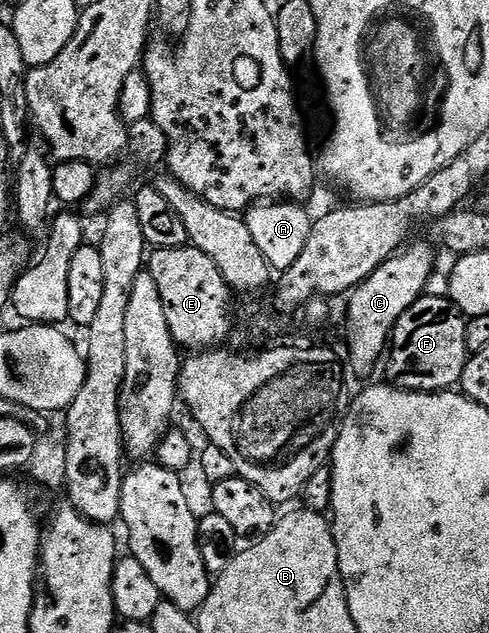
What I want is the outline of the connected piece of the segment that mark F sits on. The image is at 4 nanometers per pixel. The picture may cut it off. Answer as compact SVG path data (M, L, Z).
M425 295L418 298L410 307L410 311L406 311L402 315L402 319L398 319L398 323L392 329L391 352L386 357L386 365L388 361L387 380L396 388L408 389L411 393L443 393L459 386L470 356L466 347L468 322L469 318L465 317L460 308L447 296L431 297L431 295Z

